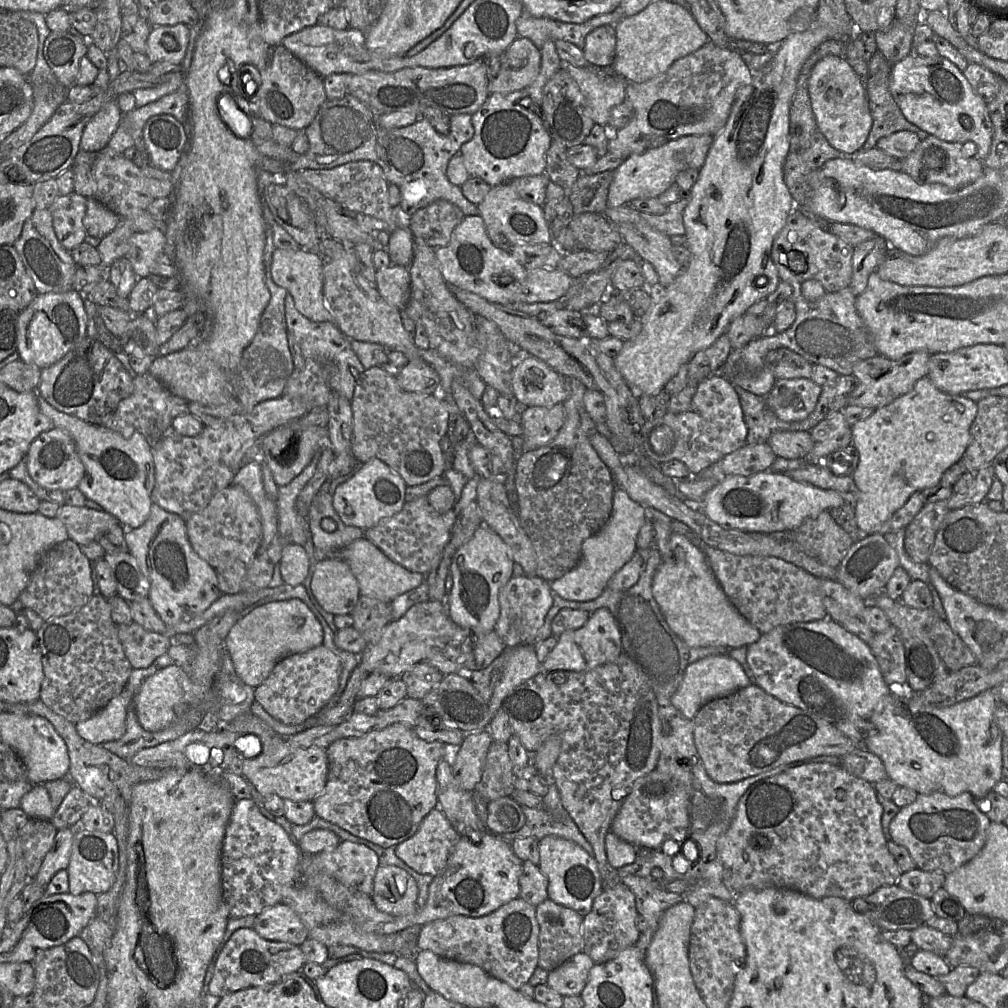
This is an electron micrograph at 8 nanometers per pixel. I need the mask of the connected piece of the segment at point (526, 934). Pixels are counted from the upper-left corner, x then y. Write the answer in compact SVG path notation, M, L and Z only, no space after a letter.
M520 897L481 917L453 915L421 927L417 948L449 960L473 964L519 990L538 966L539 925L535 907Z

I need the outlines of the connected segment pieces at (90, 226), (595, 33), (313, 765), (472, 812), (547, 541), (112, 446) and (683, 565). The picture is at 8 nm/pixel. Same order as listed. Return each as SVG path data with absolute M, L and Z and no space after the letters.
M94 197L87 199L83 225L89 236L102 239L117 227L121 219Z
M604 25L590 32L582 49L588 66L610 68L616 54L616 32L614 25Z
M252 712L239 715L232 721L219 720L217 730L252 734L259 739L261 751L254 757L244 759L242 776L256 788L263 798L277 796L283 800L314 801L323 792L328 777L328 758L325 748L293 747L288 743L287 737L275 732Z
M451 756L442 759L436 770L438 805L452 827L473 843L480 841L485 833L477 816L472 791L462 789L451 767Z
M565 377L565 380L568 397L563 402L565 418L557 436L545 446L520 453L515 464L515 490L518 496L516 511L536 554L537 577L547 582L561 578L576 567L581 558L582 543L608 521L616 488L611 471L590 443L590 437L598 431L584 408L583 395L586 388L574 377Z
M38 393L37 400L40 411L51 420L53 426L68 433L75 443L77 453L85 468L85 474L77 488L87 499L95 501L105 512L113 515L122 526L133 529L142 526L150 514L151 494L155 485L154 460L147 439L141 434L133 434L130 438L125 438L111 429L63 413L51 406Z
M672 532L672 557L662 561L652 582L652 594L671 630L690 647L739 648L758 641L761 632L744 618L718 583L704 553L690 540Z

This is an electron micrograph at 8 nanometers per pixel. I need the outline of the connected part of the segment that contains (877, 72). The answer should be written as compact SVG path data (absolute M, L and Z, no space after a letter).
M876 50L868 62L866 95L872 116L872 127L862 149L876 147L877 141L899 131L915 133L920 140L929 134L910 123L902 114L889 88L891 66L884 55Z

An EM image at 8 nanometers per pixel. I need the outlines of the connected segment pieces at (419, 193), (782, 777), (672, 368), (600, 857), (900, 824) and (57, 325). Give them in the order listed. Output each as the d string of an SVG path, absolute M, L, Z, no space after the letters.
M349 93L341 99L326 99L311 124L304 129L309 141L308 150L283 162L292 170L301 171L331 169L360 160L372 161L382 168L389 184L399 187L399 206L404 217L410 217L418 209L439 199L455 204L465 216L479 215L478 206L470 202L463 195L461 187L452 184L446 175L450 159L459 154L461 146L473 138L471 115L450 116L447 134L438 133L424 117L419 117L409 126L386 129L380 125L379 116Z
M827 762L806 763L761 780L750 786L742 795L730 826L718 841L717 860L721 862L723 867L723 884L733 894L739 894L750 889L761 890L775 887L795 890L815 899L840 897L848 901L870 895L880 887L897 884L902 872L896 859L888 850L887 840L881 825L882 815L883 807L877 800L877 792L874 785L852 775L841 764Z
M815 23L812 27L804 31L792 32L785 38L778 50L775 52L773 59L762 69L753 73L752 82L741 87L736 93L735 101L732 105L729 118L724 127L713 136L713 143L707 153L704 165L699 169L699 175L696 183L689 192L688 205L683 213L683 223L685 227L685 246L691 253L691 260L687 268L683 268L681 273L667 287L660 289L658 296L652 298L651 305L640 318L642 326L638 336L631 340L624 341L620 353L613 359L615 368L621 374L623 379L638 394L656 395L665 388L665 385L678 373L683 364L687 364L690 359L699 351L710 347L721 335L726 333L730 323L738 316L746 313L747 309L755 302L766 299L773 293L780 278L776 266L770 258L770 252L775 237L780 233L786 223L789 213L795 208L794 200L784 181L783 163L789 151L789 113L792 98L796 90L799 73L811 56L811 54L827 38L827 32Z
M621 653L615 661L600 665L594 669L584 672L542 671L536 676L516 686L504 699L502 707L507 714L513 734L520 739L522 745L527 751L529 751L529 753L534 753L550 735L558 734L561 736L561 750L559 757L552 768L552 781L558 788L561 802L565 810L568 812L580 832L586 837L593 848L593 856L597 862L602 880L602 889L604 887L612 887L618 882L621 882L622 878L618 875L617 869L613 868L607 860L605 850L605 835L609 832L612 820L621 804L630 793L633 784L639 778L655 770L661 752L662 739L665 735L665 727L663 727L658 715L658 702L646 676L626 654Z
M934 792L919 794L913 803L900 808L889 825L889 831L892 841L908 849L917 868L949 874L981 851L990 823L972 794L964 792L949 796Z
M74 289L65 293L38 294L19 312L18 325L19 359L40 369L47 368L61 360L86 336L87 314L84 295Z

